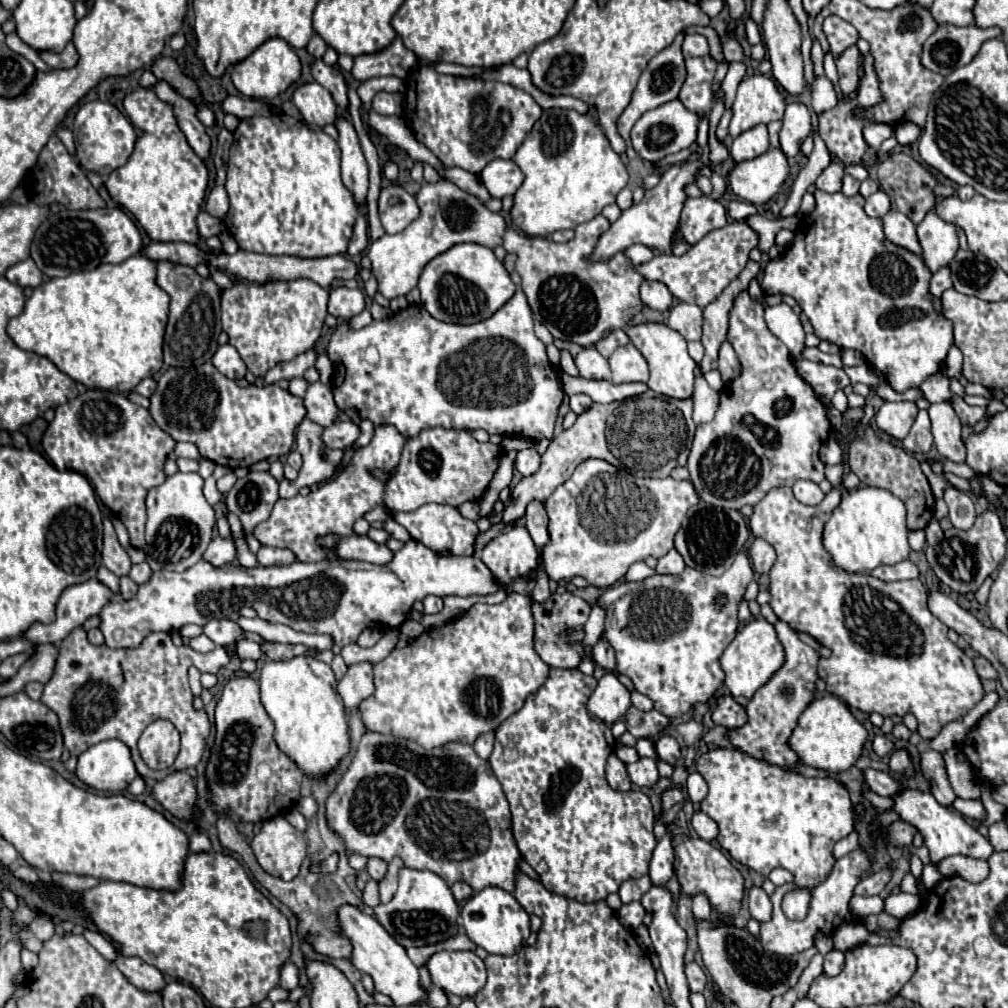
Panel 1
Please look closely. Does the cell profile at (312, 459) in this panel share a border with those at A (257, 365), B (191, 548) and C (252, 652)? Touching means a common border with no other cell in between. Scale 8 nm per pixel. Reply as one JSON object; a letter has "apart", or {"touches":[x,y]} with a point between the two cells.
{"A":"apart","B":"apart","C":"apart"}

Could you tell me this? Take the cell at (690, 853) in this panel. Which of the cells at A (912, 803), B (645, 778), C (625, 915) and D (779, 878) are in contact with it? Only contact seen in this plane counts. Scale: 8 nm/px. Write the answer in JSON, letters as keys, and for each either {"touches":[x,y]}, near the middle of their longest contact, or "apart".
{"A":"apart","B":"apart","C":"apart","D":"apart"}

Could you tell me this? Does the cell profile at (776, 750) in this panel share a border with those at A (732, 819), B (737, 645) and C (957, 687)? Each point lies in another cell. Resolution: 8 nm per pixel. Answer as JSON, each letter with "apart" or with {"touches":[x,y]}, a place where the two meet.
{"A":{"touches":[762,759]},"B":{"touches":[778,669]},"C":{"touches":[789,624]}}

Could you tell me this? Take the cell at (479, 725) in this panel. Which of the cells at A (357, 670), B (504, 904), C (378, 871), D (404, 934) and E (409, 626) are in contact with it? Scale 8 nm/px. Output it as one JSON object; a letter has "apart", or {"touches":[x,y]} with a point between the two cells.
{"A":{"touches":[373,690]},"B":"apart","C":"apart","D":"apart","E":{"touches":[418,635]}}

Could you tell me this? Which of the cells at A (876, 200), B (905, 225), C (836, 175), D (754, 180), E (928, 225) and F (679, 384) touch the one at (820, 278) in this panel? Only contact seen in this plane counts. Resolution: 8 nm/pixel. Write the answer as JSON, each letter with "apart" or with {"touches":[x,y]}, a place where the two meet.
{"A":{"touches":[867,213]},"B":{"touches":[897,244]},"C":{"touches":[828,192]},"D":"apart","E":{"touches":[926,265]},"F":"apart"}

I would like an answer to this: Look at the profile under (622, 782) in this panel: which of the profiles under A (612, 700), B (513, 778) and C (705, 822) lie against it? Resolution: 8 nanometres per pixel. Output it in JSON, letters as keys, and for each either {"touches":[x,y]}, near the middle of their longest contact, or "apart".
{"A":"apart","B":{"touches":[607,780]},"C":"apart"}

